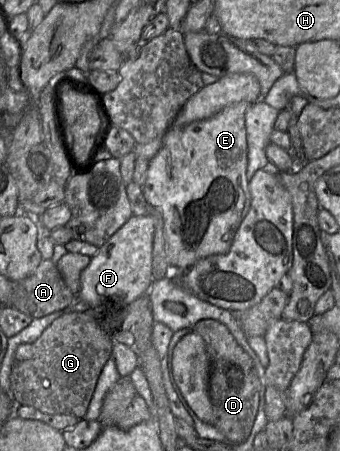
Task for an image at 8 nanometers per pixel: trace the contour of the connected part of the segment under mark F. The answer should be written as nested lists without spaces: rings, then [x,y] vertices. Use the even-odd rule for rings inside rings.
[[[132,215],[91,257],[89,265],[81,272],[80,289],[77,298],[84,300],[91,308],[104,301],[121,300],[130,304],[142,295],[147,295],[152,284],[152,250],[155,220],[150,215]]]

